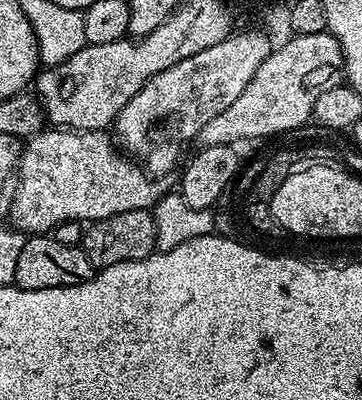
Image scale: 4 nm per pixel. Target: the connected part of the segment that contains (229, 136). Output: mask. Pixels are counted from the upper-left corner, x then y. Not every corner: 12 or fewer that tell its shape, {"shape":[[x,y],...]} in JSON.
{"shape":[[327,30],[293,34],[258,65],[203,146],[302,126],[345,82]]}

